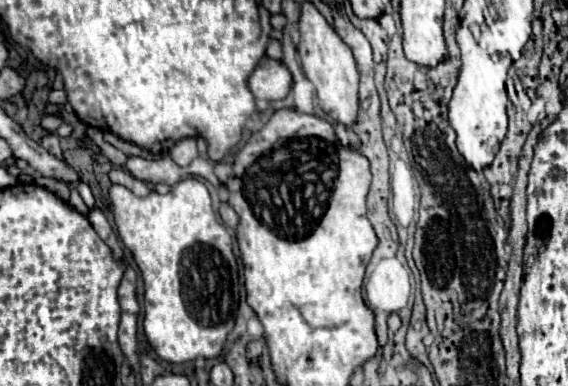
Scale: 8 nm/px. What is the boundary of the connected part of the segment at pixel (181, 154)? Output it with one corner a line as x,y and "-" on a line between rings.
194,137
180,139
180,141
170,149
170,157
172,157
180,167
186,167
192,159
196,159
196,157
198,157
196,139
194,139

